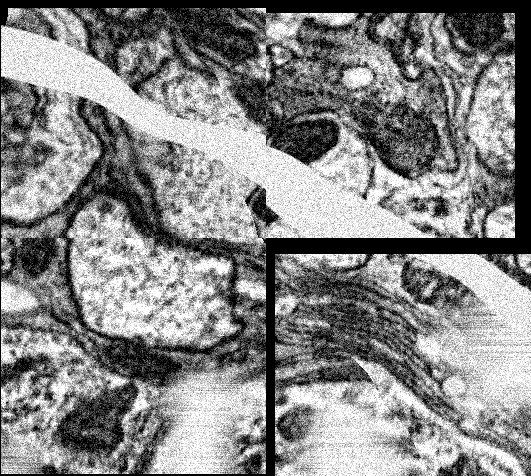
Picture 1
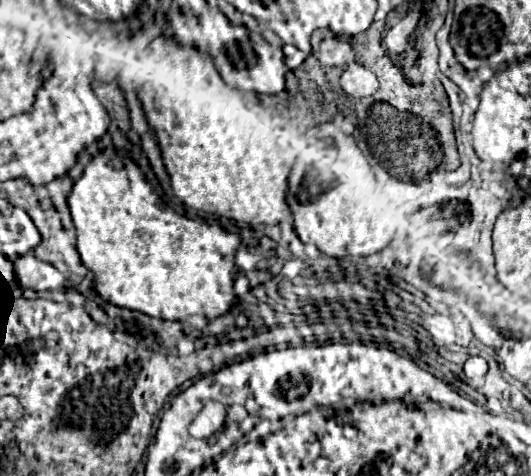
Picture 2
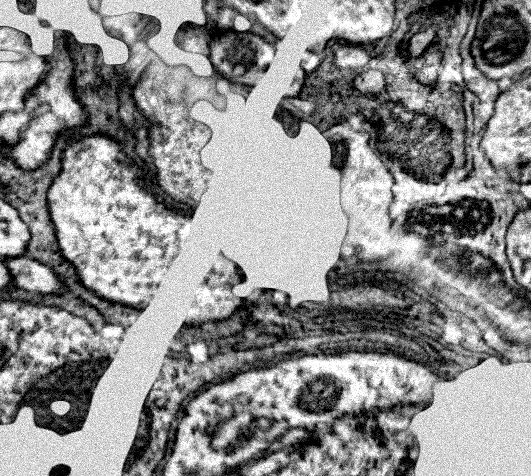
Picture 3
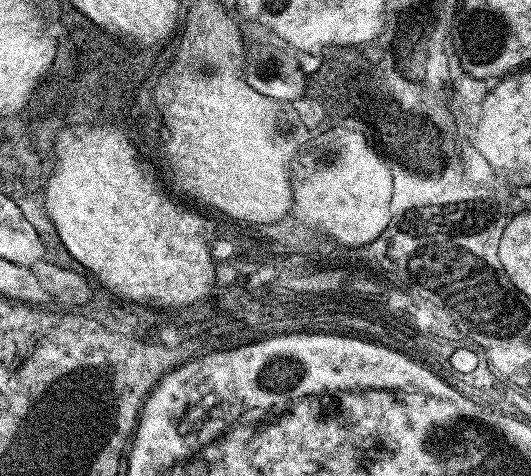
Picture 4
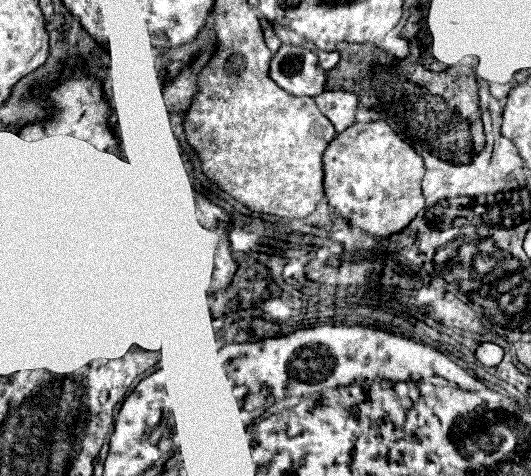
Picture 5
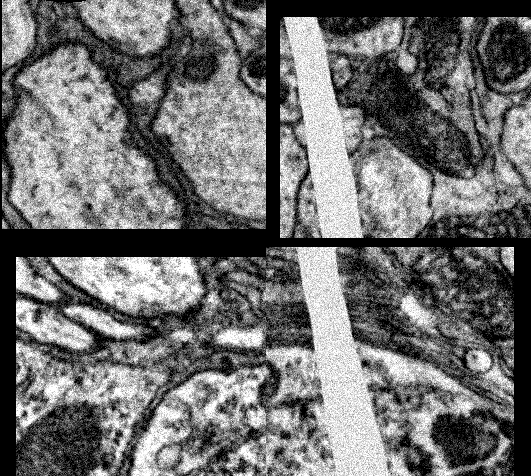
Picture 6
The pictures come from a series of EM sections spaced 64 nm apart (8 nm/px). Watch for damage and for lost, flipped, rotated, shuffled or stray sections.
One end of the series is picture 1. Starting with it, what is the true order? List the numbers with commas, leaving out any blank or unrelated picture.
1, 2, 3, 4, 5, 6

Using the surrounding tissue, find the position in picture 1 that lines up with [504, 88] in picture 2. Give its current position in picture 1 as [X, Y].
[498, 75]

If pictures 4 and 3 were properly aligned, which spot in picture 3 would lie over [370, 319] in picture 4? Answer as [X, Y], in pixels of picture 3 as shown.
[400, 333]

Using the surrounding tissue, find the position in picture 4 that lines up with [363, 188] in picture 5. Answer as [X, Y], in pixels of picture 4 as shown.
[333, 196]

